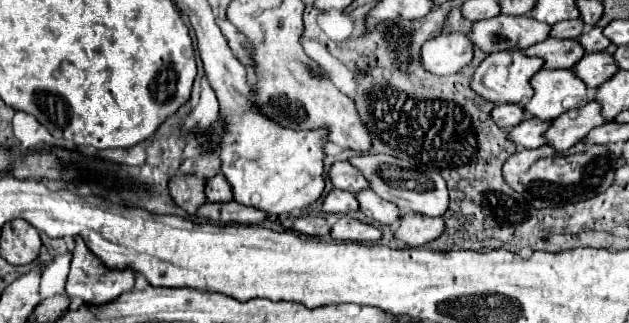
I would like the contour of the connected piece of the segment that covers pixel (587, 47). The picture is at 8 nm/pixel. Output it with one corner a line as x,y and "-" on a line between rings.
594,26
592,30
580,34
578,42
584,48
584,52
600,52
600,50
606,50
610,46
610,40
602,34
600,26

